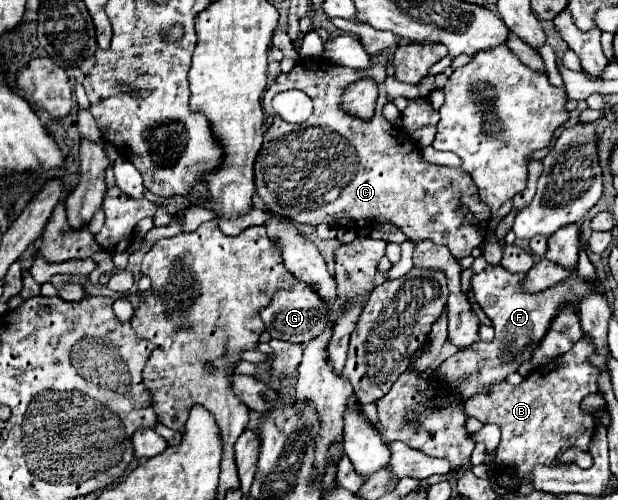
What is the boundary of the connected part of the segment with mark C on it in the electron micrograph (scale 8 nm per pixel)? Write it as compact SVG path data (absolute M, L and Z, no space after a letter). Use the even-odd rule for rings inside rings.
M387 48L371 58L369 70L337 66L323 58L299 60L291 72L281 74L269 86L263 100L297 88L313 100L315 108L301 124L275 118L269 126L255 160L257 194L269 212L299 224L371 230L375 224L391 222L413 242L431 240L447 246L455 258L471 256L471 250L483 242L483 228L491 220L489 208L481 202L477 186L473 186L465 170L425 162L413 140L405 138L405 132L397 134L395 126L385 120L381 114L389 102L383 88L385 60ZM363 76L373 76L381 88L375 116L369 122L353 118L339 108L347 84ZM465 210L473 212L475 222L465 218Z

